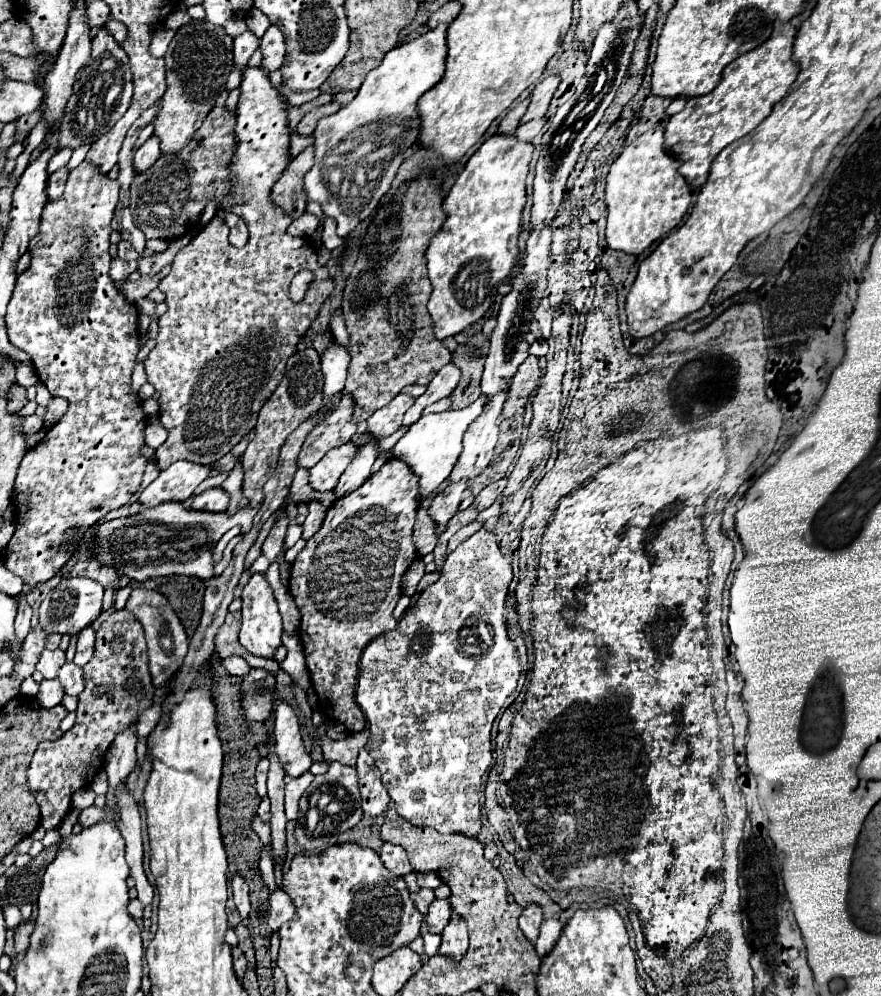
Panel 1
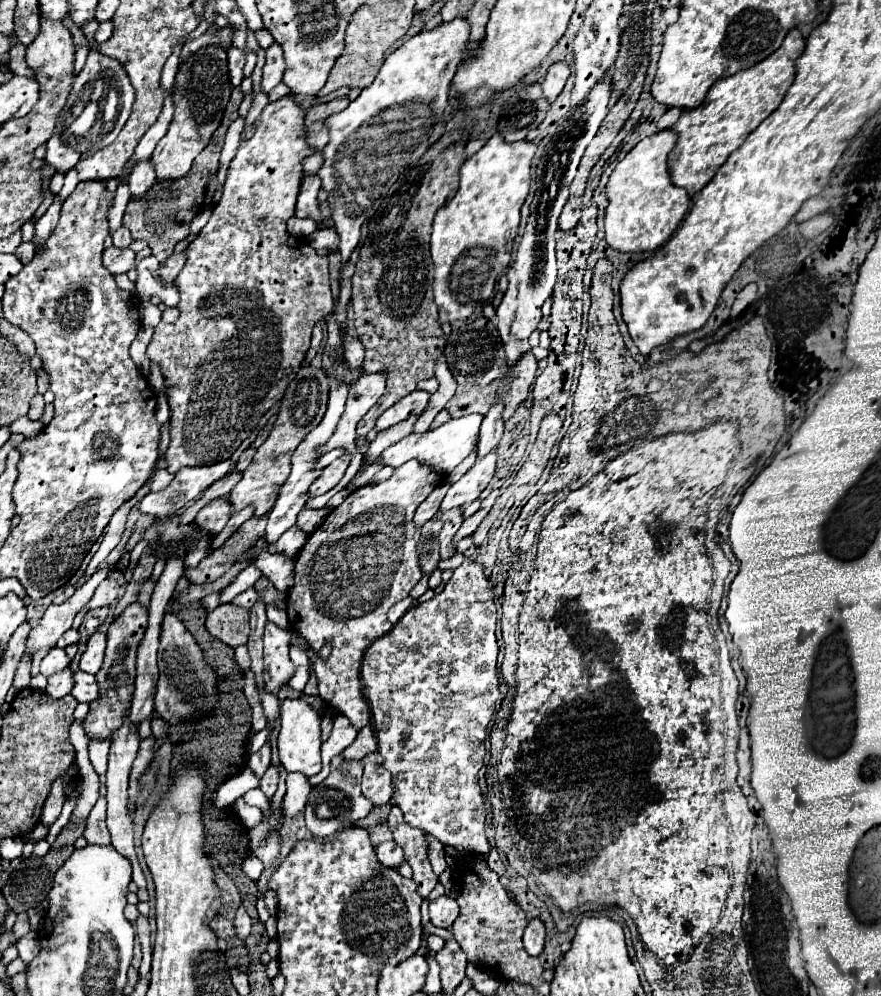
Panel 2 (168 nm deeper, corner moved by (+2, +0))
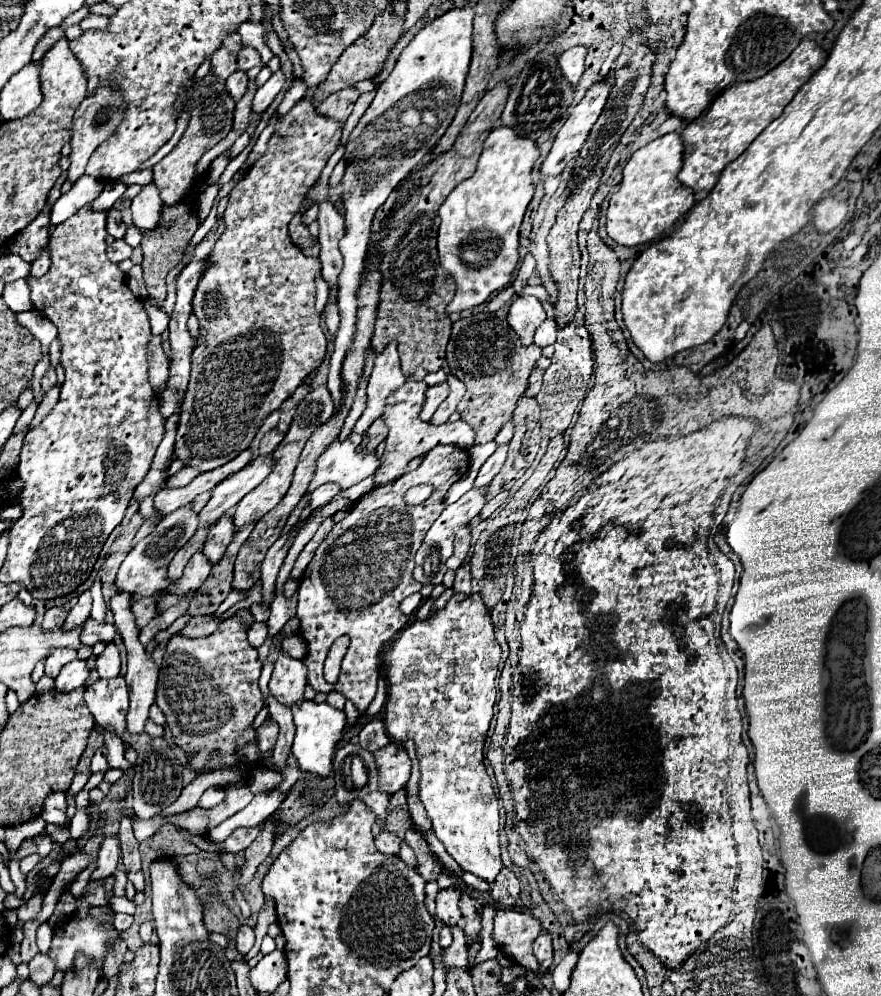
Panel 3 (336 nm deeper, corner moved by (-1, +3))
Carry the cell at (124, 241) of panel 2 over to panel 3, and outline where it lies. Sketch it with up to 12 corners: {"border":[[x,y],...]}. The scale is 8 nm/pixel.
{"border":[[111,208],[107,214],[107,232],[115,240],[125,236],[121,212]]}

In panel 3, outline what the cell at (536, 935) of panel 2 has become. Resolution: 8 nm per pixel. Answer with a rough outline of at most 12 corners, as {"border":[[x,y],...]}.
{"border":[[549,932],[535,940],[535,958],[539,976],[553,962],[553,948]]}

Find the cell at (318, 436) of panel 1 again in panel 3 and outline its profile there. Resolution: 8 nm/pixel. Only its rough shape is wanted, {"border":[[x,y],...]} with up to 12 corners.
{"border":[[397,342],[375,358],[367,410],[353,432],[363,434],[405,382]]}

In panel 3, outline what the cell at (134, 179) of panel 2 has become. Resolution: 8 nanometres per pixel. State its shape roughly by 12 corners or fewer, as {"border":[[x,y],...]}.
{"border":[[155,184],[143,186],[133,198],[133,224],[153,230],[163,202]]}

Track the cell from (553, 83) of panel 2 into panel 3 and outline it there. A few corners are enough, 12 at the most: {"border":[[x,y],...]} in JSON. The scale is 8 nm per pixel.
{"border":[[585,48],[559,56],[563,76],[575,86],[585,70]]}

